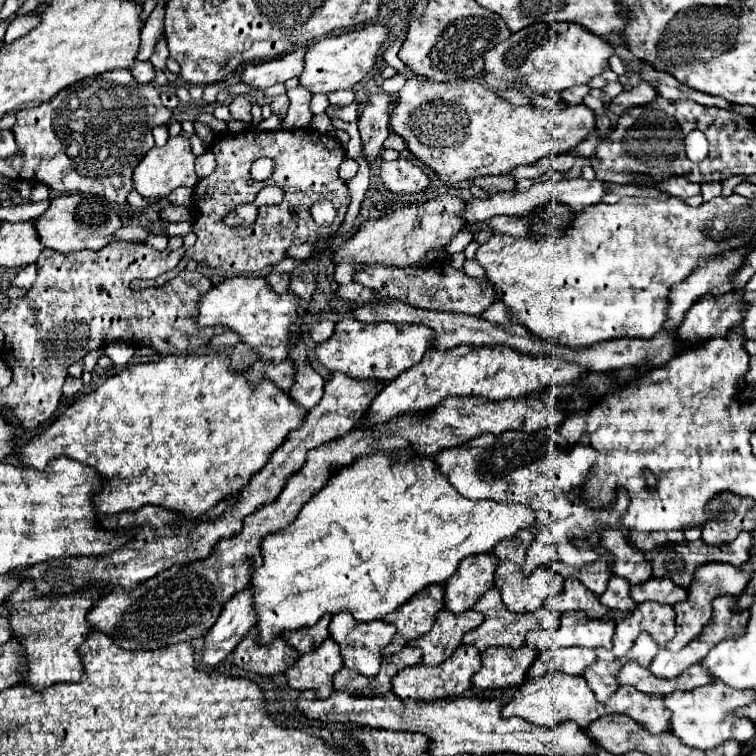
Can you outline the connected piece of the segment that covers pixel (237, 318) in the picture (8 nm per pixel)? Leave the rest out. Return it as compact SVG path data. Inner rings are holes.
M233 277L215 285L209 293L201 295L199 301L199 327L225 327L231 329L247 343L257 359L269 363L281 363L287 359L287 341L289 341L289 325L295 321L295 307L299 305L299 297L293 293L273 293L273 289L265 283L263 277Z

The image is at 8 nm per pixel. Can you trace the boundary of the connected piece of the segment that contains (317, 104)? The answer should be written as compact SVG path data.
M313 95L313 99L311 99L311 111L313 111L315 115L325 113L327 107L329 107L329 99L327 99L327 95Z

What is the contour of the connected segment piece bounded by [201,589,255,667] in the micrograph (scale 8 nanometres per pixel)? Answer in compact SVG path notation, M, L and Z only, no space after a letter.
M243 589L241 593L231 597L227 605L221 609L213 627L205 633L205 645L201 653L203 665L213 667L221 659L225 659L245 637L245 633L251 631L255 623L253 615L255 613L249 589Z

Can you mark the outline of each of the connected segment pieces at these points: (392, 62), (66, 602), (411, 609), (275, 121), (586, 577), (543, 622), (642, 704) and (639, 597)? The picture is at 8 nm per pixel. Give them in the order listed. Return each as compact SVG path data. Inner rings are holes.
M397 38L395 42L383 52L383 59L389 66L395 68L398 73L403 73L407 79L411 79L411 77L415 77L415 73L407 71L407 67L405 67L398 57L398 52L401 49L403 42L404 39Z
M25 581L19 591L13 591L7 597L5 603L9 611L9 625L13 637L23 645L23 653L27 659L27 673L23 673L21 679L23 683L37 689L39 693L55 683L73 683L81 679L83 663L77 649L91 631L87 613L99 597L101 593L97 589L85 589L83 593L63 597L35 597L33 581Z
M427 585L425 589L415 593L415 597L411 597L407 603L403 603L399 609L385 615L383 619L387 623L393 623L397 627L397 633L393 635L391 643L383 647L381 653L393 655L401 651L411 639L417 639L423 633L427 633L441 607L443 607L443 587Z
M272 114L270 118L264 119L260 124L252 126L252 130L256 131L273 131L281 127L281 121L279 117Z
M601 557L597 559L593 565L587 565L583 569L569 569L567 565L563 563L551 563L549 569L553 573L559 573L563 577L577 577L589 591L593 591L595 595L601 595L605 589L607 589L607 583L609 583L609 577L613 575L611 573L611 565Z
M497 587L489 589L489 591L477 601L477 605L473 605L473 611L483 613L483 615L485 615L485 621L483 621L477 629L465 633L463 643L475 647L479 653L483 653L483 651L489 649L489 647L513 647L513 649L523 647L527 631L531 631L531 629L559 629L559 619L561 619L559 613L547 611L547 609L543 609L543 607L541 607L539 611L533 611L533 613L519 613L519 615L517 615L517 613L511 613L511 611L505 609Z
M635 689L629 691L631 703L627 703L625 695L619 695L619 711L611 713L627 713L633 717L637 723L647 727L651 733L661 733L669 731L669 711L663 707L663 699L659 697L645 697L637 693Z
M651 577L649 581L641 583L641 585L633 585L631 587L631 597L635 603L643 603L643 601L655 601L655 603L663 603L663 605L675 605L685 601L687 591L673 585L673 581L669 579L655 579Z

